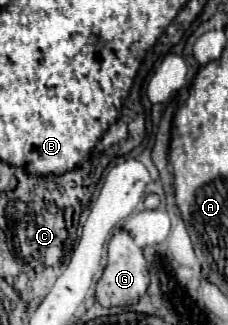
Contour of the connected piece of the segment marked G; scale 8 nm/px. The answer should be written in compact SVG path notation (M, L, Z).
M118 228L108 244L108 262L96 286L96 298L106 308L122 306L136 302L142 294L146 294L146 288L148 288L148 266L142 256L142 250L134 244L134 238L126 230Z

